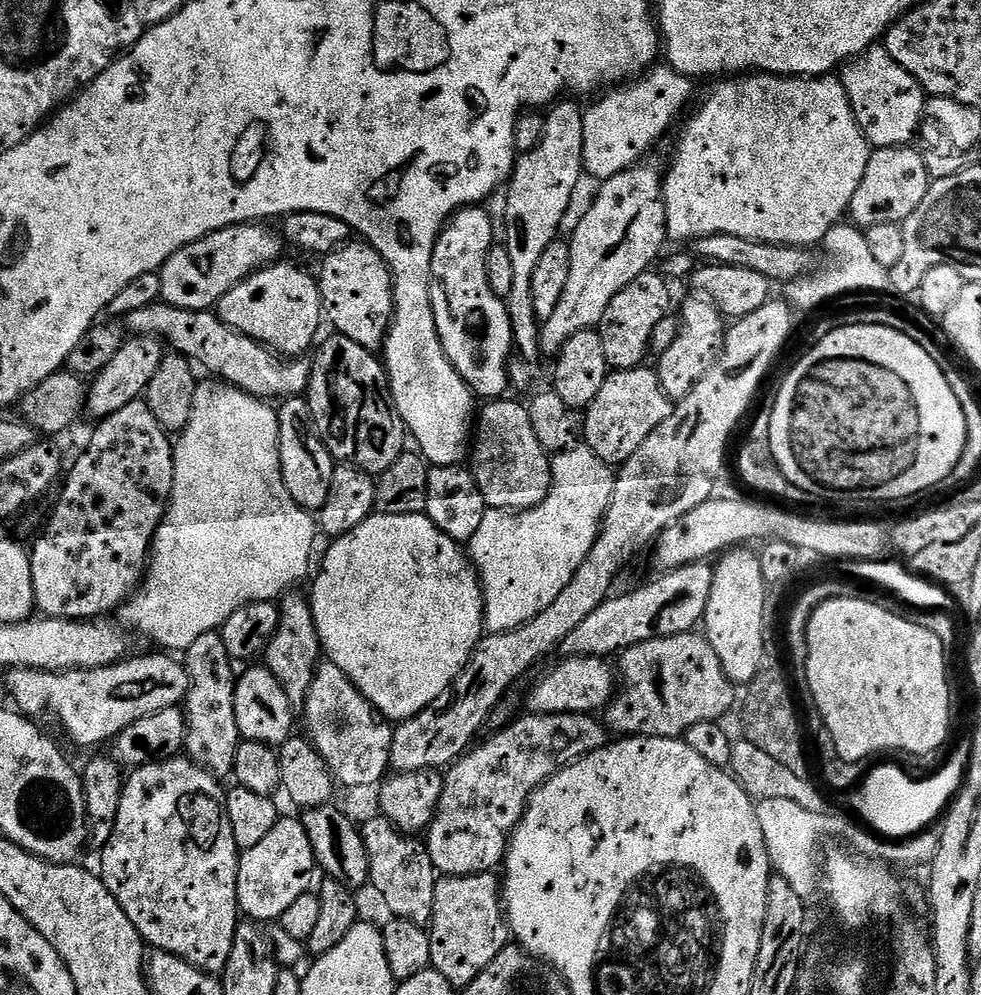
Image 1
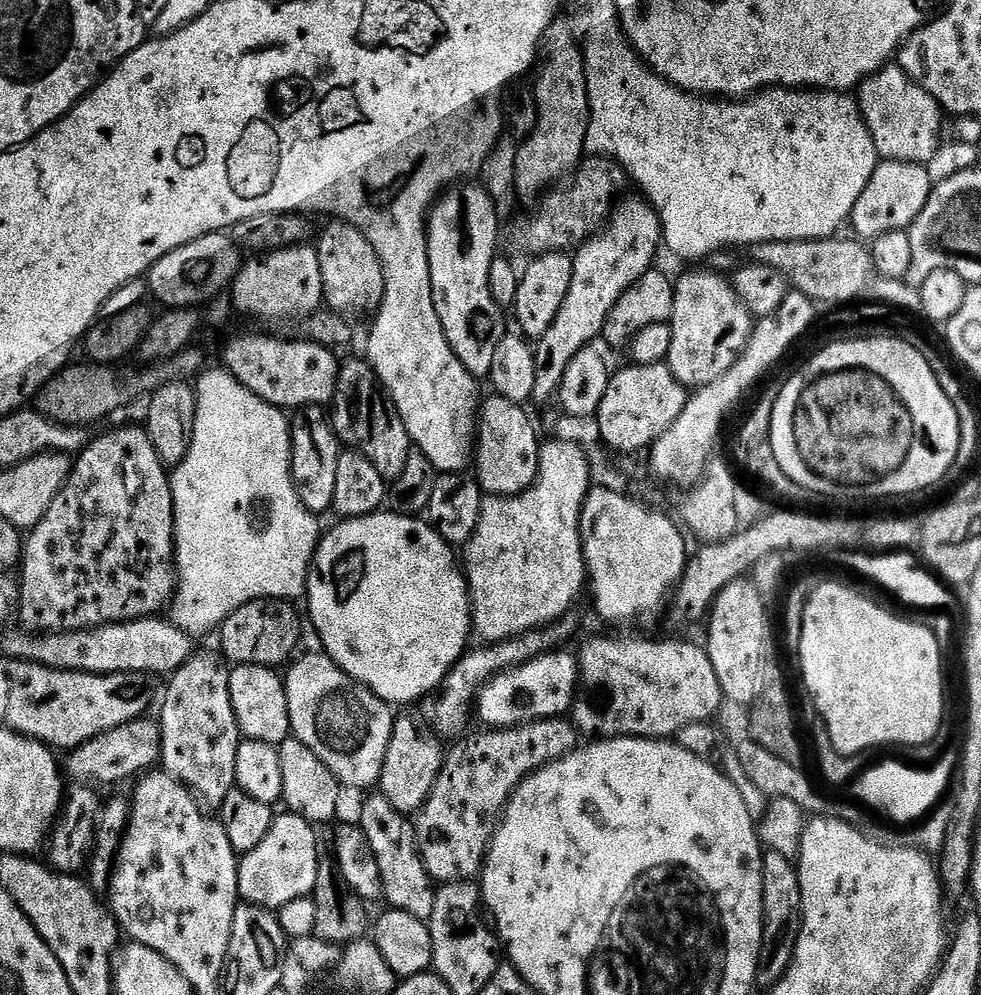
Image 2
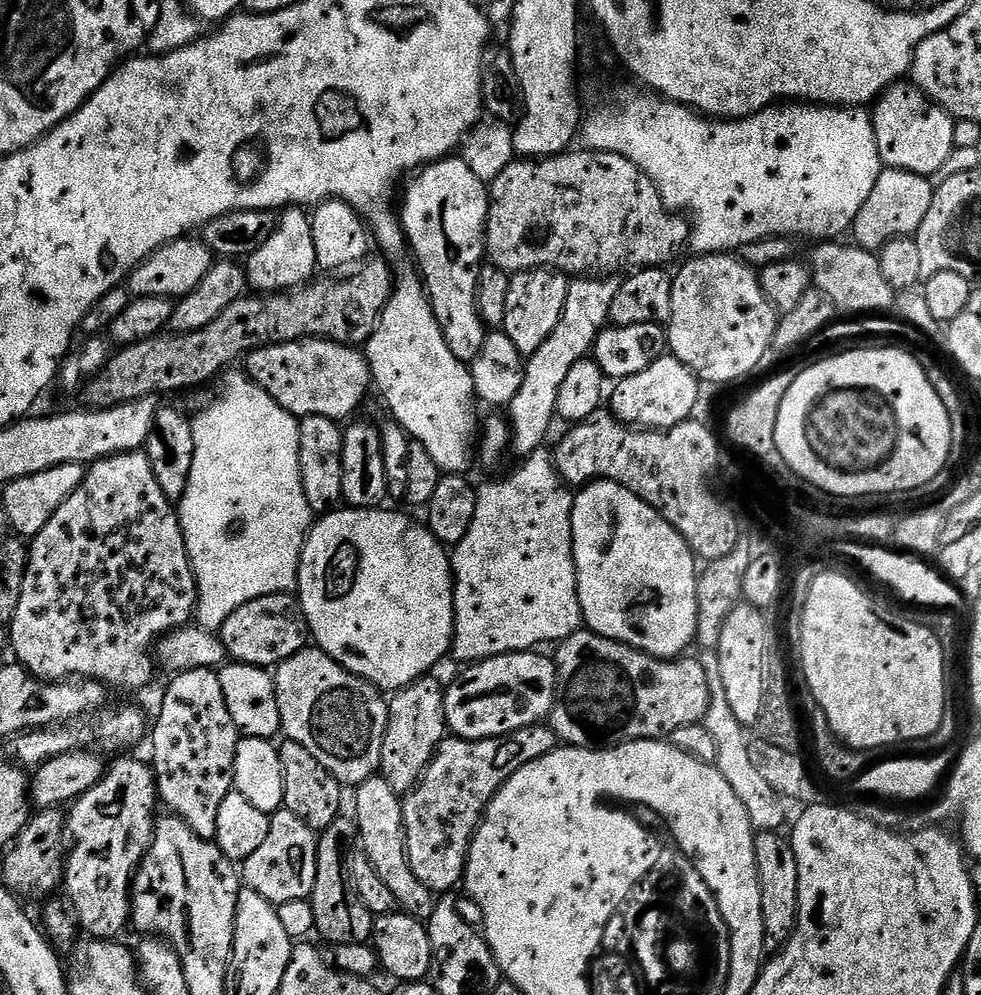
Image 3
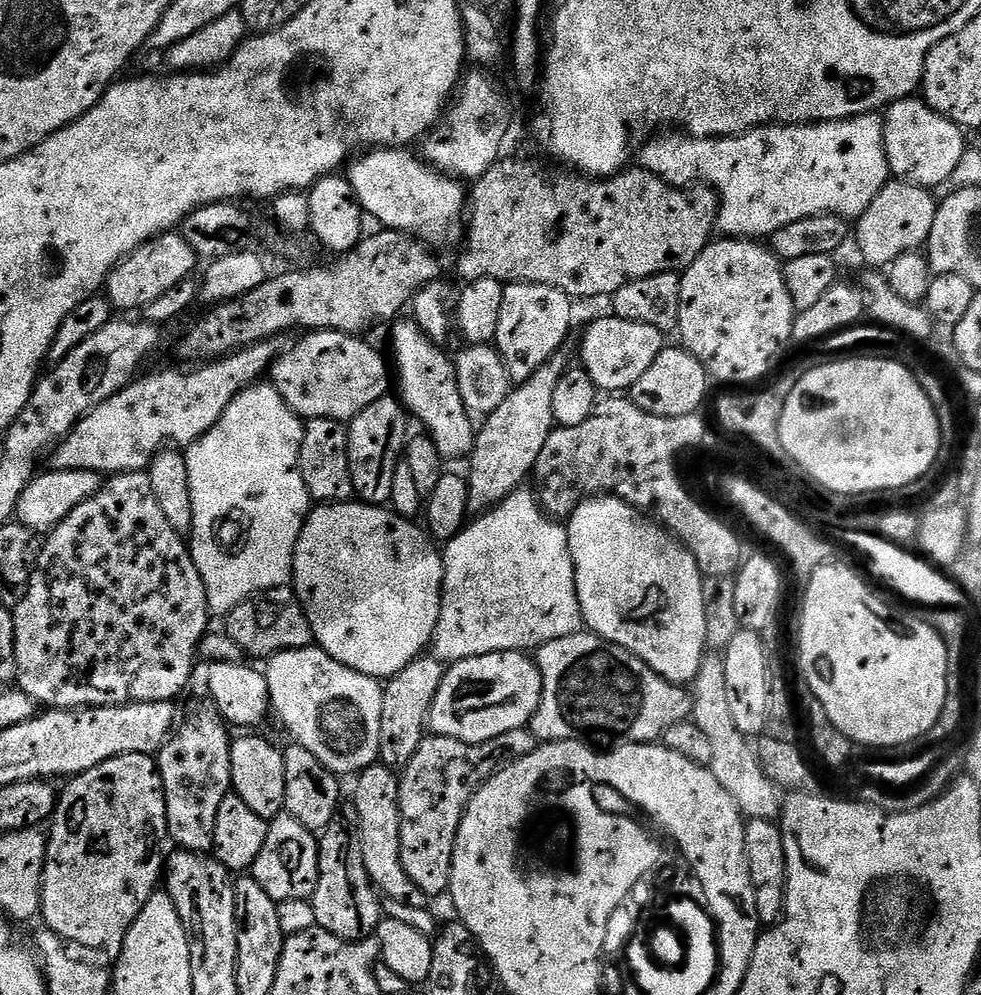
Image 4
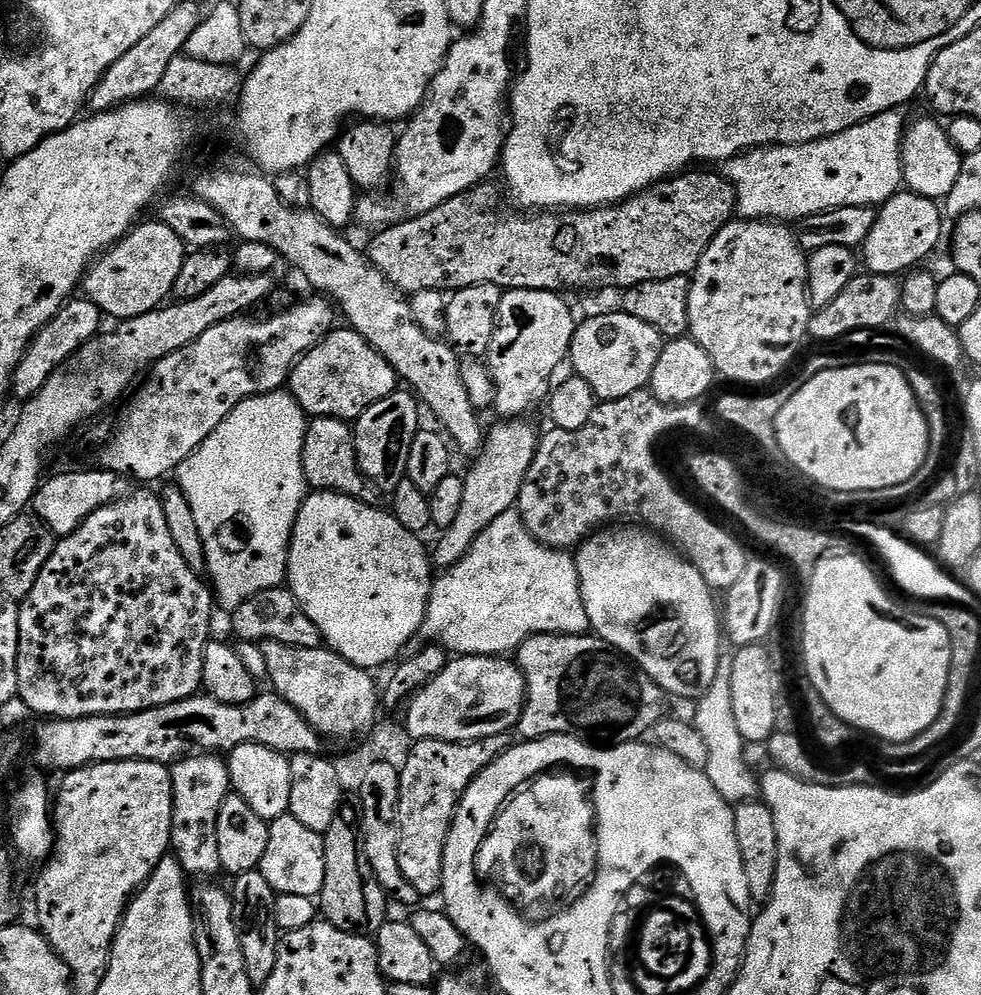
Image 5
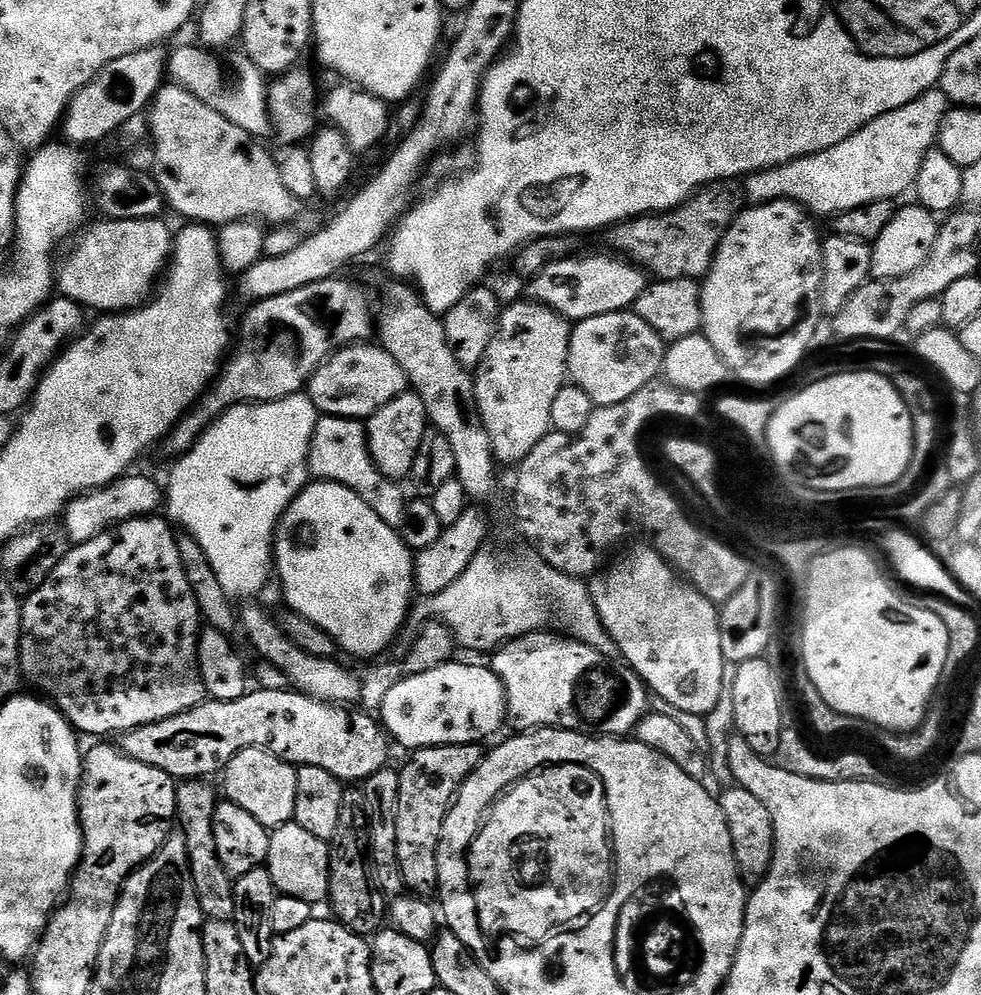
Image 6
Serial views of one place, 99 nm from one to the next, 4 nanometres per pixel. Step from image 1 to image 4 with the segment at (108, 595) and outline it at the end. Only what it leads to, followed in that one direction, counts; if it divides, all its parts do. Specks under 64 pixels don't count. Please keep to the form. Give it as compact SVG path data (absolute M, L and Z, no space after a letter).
M147 471L143 472L122 472L113 475L111 478L105 479L101 483L100 488L86 502L82 502L82 506L74 506L74 510L70 510L70 514L66 514L66 518L54 531L47 533L43 537L40 556L37 558L36 567L32 571L29 579L28 589L23 600L16 605L12 612L12 621L14 622L14 654L16 655L16 678L15 683L18 685L19 691L27 694L31 700L35 700L37 705L43 706L48 710L57 708L105 708L111 704L141 704L142 702L162 702L163 700L175 701L176 696L180 696L184 692L184 687L192 680L192 671L198 663L198 653L200 651L200 641L209 631L208 620L210 621L210 613L208 610L208 599L206 598L206 586L202 582L202 574L198 574L198 566L192 557L191 547L186 543L185 537L178 535L174 530L174 526L170 526L170 522L166 522L162 510L158 507L158 498L154 498L154 486L150 486L150 478Z

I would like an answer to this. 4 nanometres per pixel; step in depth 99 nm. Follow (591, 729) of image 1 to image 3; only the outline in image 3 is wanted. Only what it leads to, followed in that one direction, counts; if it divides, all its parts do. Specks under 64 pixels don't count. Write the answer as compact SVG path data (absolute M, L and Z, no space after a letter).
M544 722L485 740L463 740L462 737L454 735L445 738L438 746L432 761L428 763L428 769L422 774L415 790L403 797L406 854L410 870L414 870L418 882L425 884L433 894L451 893L448 891L464 879L464 865L468 862L472 835L483 820L484 811L494 794L498 794L502 785L514 774L518 774L518 770L522 770L526 762L534 762L534 758L550 754L557 746L556 732Z

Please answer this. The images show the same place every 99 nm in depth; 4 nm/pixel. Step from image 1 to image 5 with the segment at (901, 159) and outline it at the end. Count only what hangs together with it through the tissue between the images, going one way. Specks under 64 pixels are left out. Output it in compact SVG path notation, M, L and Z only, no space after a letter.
M897 192L885 204L879 205L874 230L870 230L862 246L863 267L879 276L899 277L913 271L917 266L923 265L920 263L939 246L943 223L945 224L942 208L937 201L916 192Z

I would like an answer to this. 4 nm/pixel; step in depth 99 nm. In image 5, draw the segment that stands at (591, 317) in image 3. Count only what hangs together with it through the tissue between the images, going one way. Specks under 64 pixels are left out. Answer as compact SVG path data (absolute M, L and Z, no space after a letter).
M504 418L496 422L500 424L487 429L484 445L475 457L476 465L463 477L462 506L454 517L454 526L443 529L436 549L431 549L432 563L437 569L457 564L466 550L474 546L474 538L478 538L494 518L516 508L516 499L520 497L522 482L526 482L526 474L534 462L538 443L538 431L530 421L528 418Z

